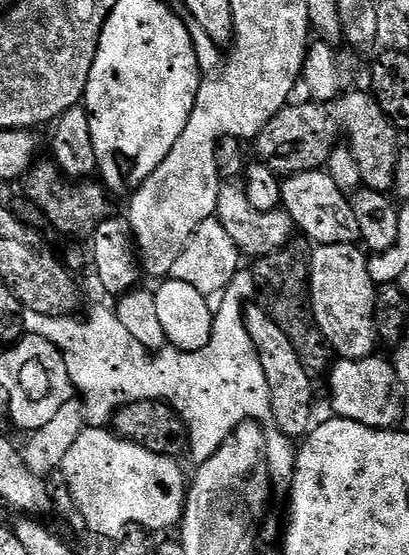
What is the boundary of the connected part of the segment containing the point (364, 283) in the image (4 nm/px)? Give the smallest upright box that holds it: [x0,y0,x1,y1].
[309,243,378,359]

